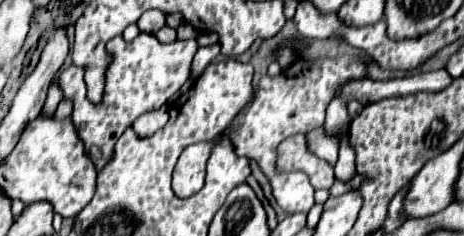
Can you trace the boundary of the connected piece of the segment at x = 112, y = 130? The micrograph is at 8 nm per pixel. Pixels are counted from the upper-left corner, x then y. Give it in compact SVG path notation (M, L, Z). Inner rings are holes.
M140 33L130 43L126 43L122 37L114 37L106 45L106 53L110 53L112 61L106 69L106 85L100 103L92 103L86 99L82 67L70 65L60 71L58 85L64 93L64 99L70 99L74 103L72 123L98 171L104 169L104 165L108 165L108 161L112 159L112 149L124 129L130 127L142 113L162 107L184 85L184 81L192 73L192 57L196 49L198 43L192 39L164 45L148 33Z

